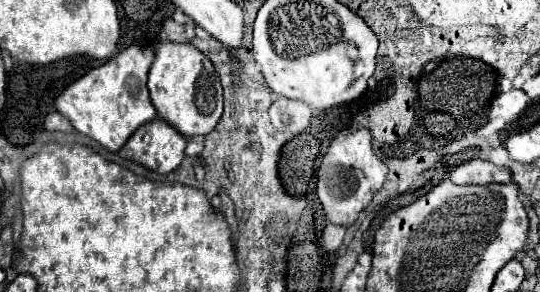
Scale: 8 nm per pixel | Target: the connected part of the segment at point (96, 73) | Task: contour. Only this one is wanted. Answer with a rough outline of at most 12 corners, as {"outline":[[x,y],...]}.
{"outline":[[153,49],[111,57],[57,99],[71,125],[119,151],[157,117]]}

